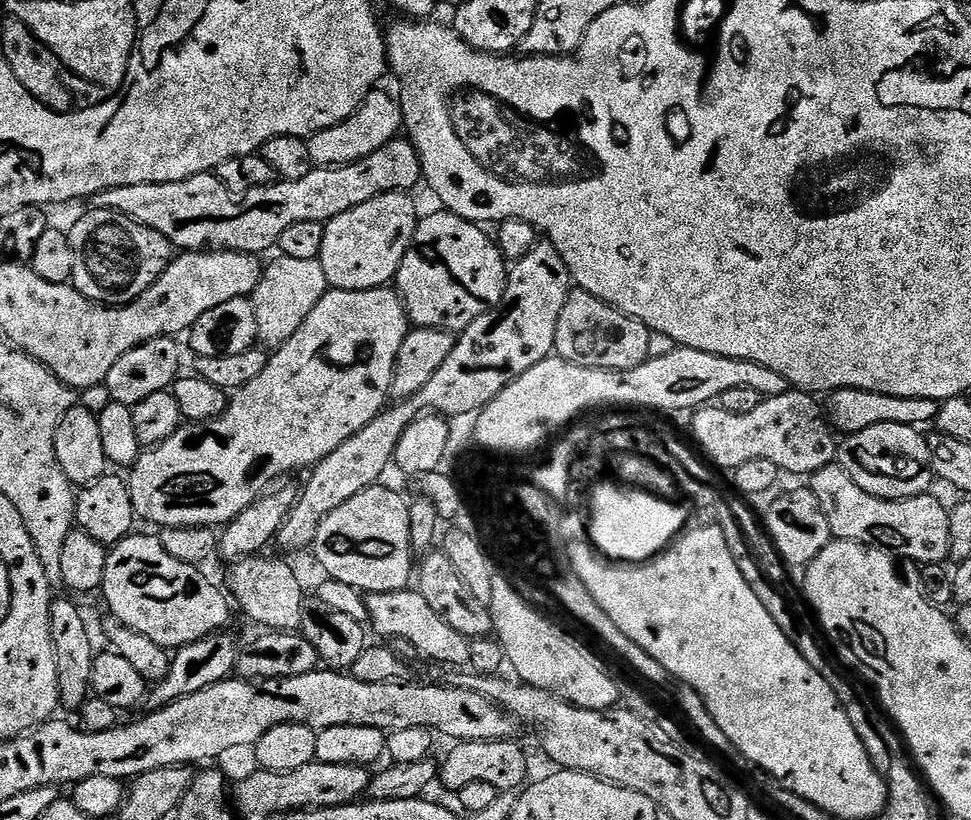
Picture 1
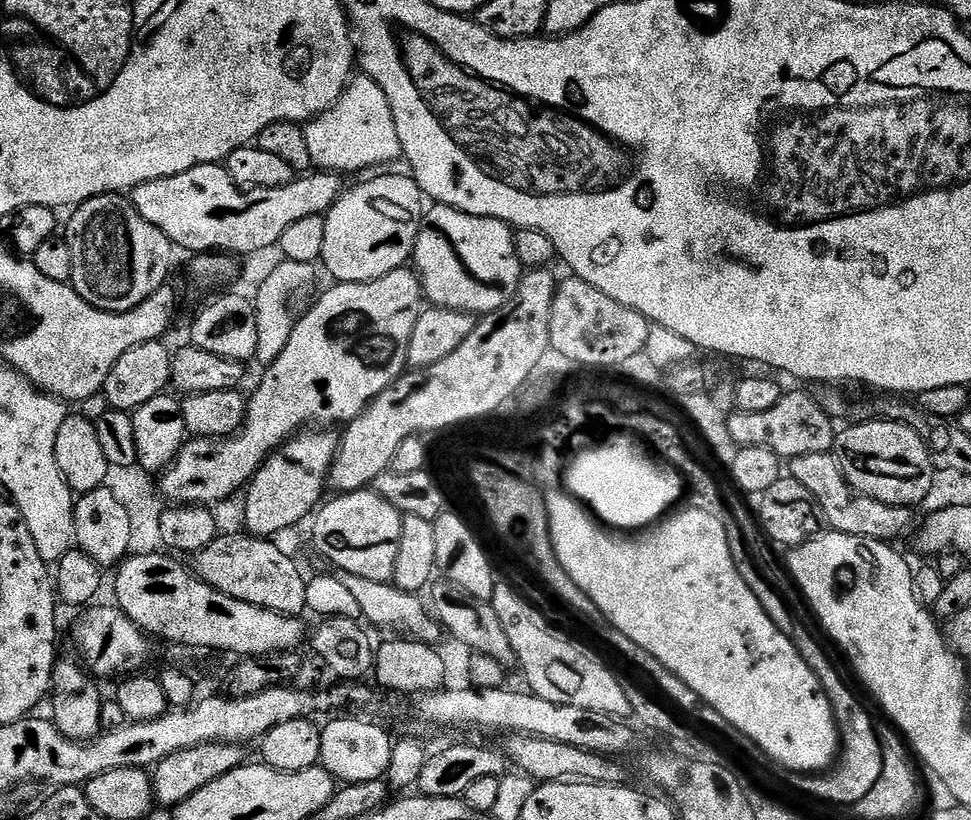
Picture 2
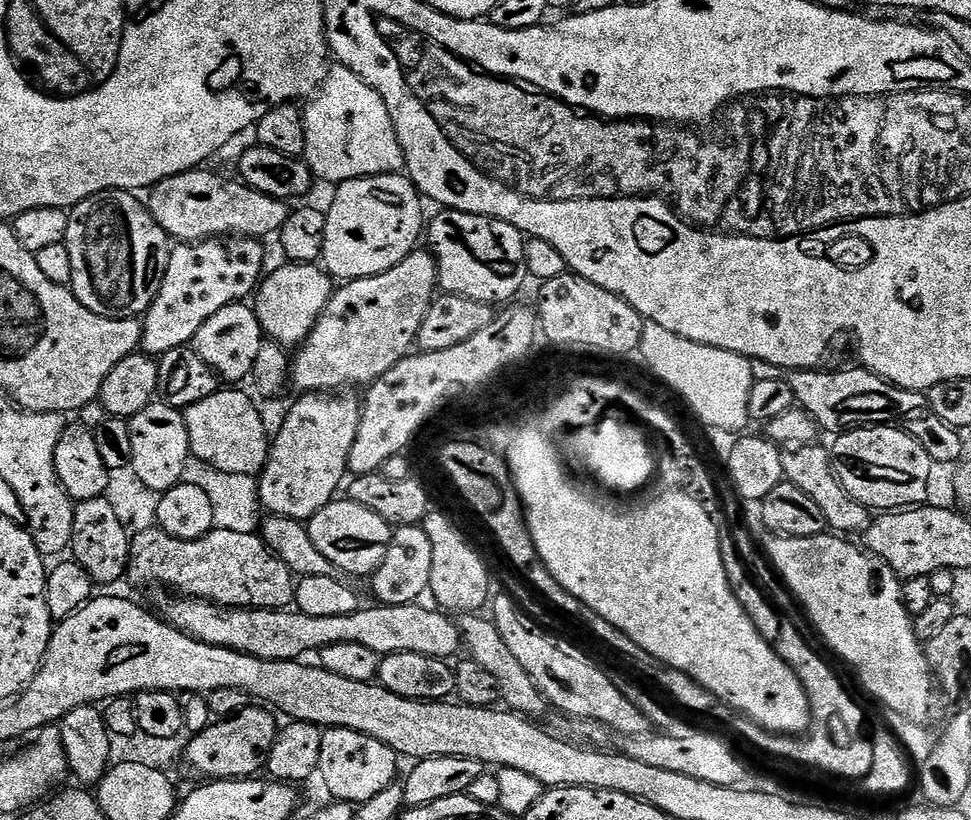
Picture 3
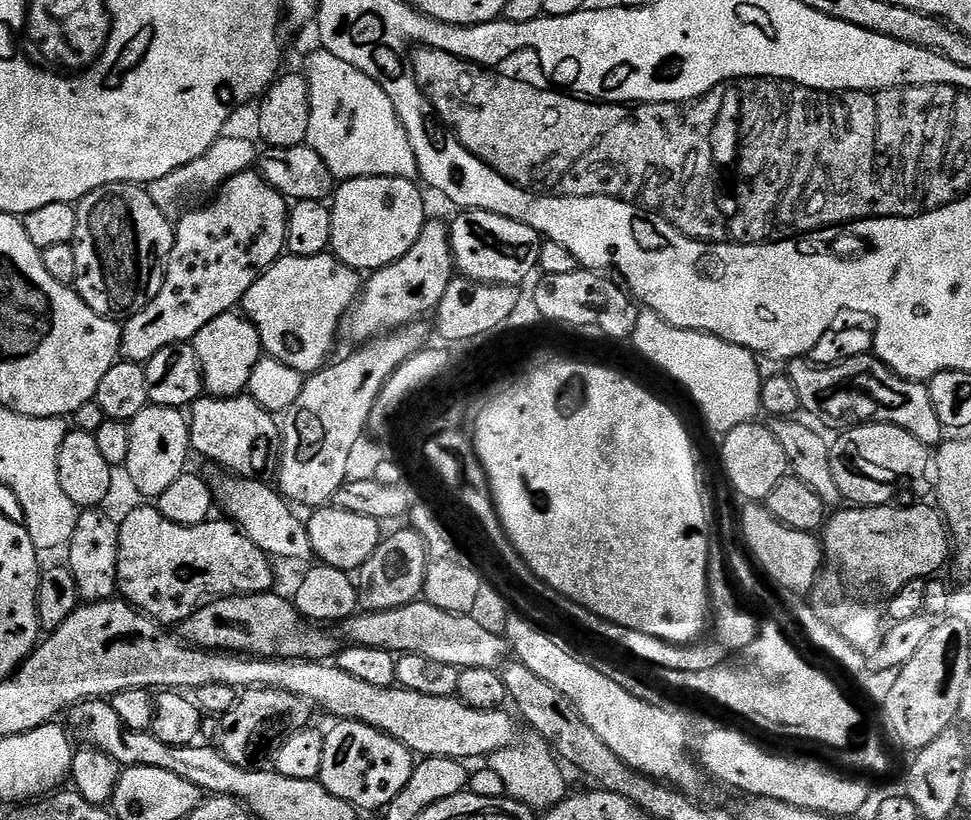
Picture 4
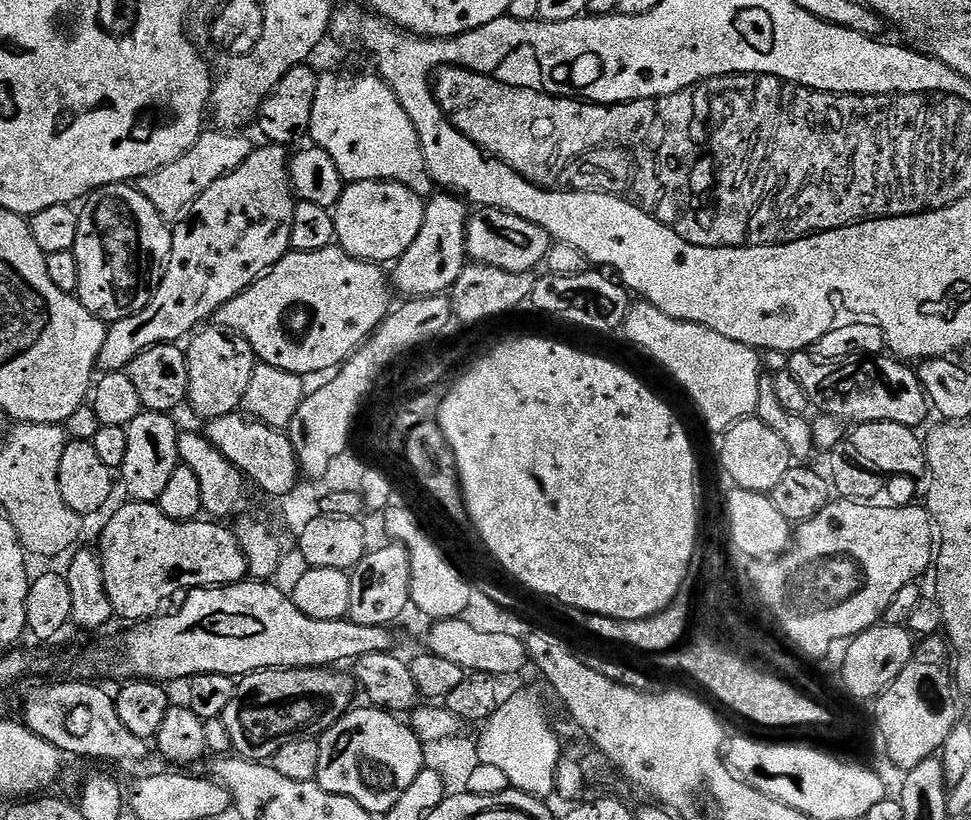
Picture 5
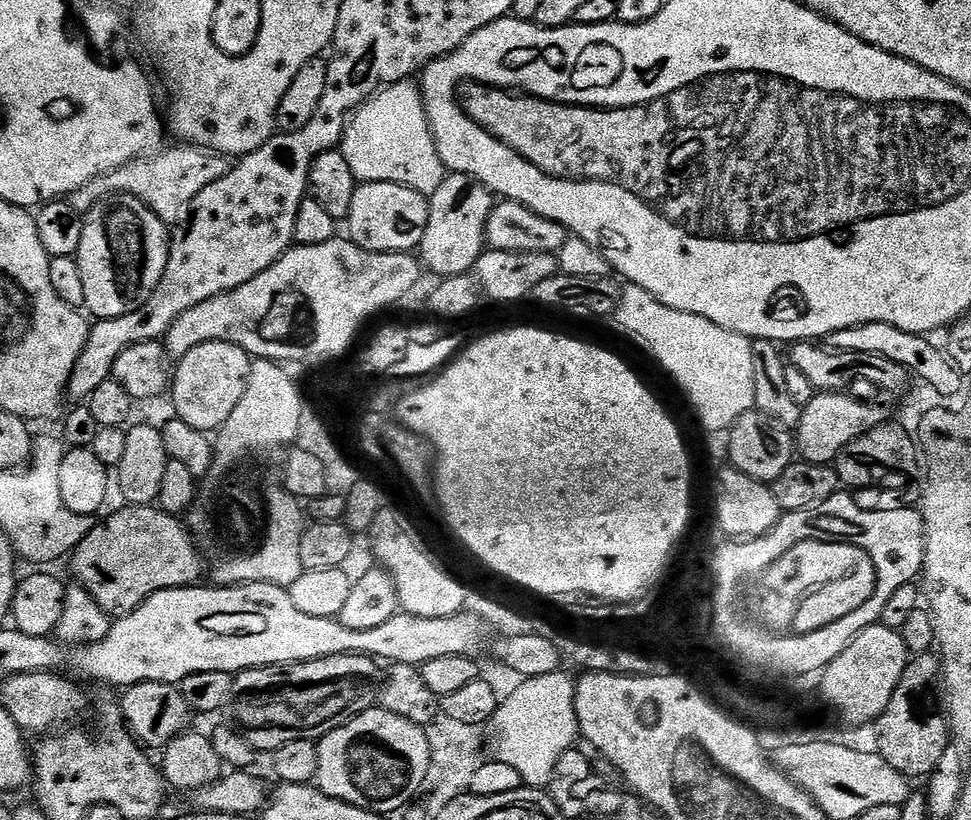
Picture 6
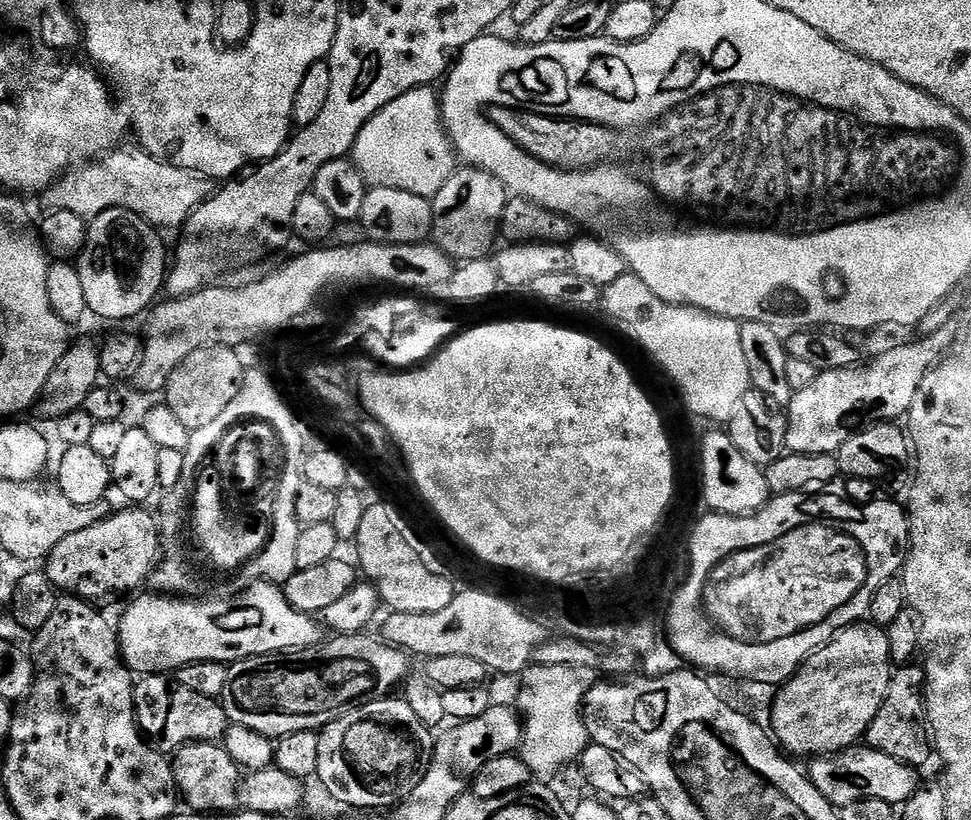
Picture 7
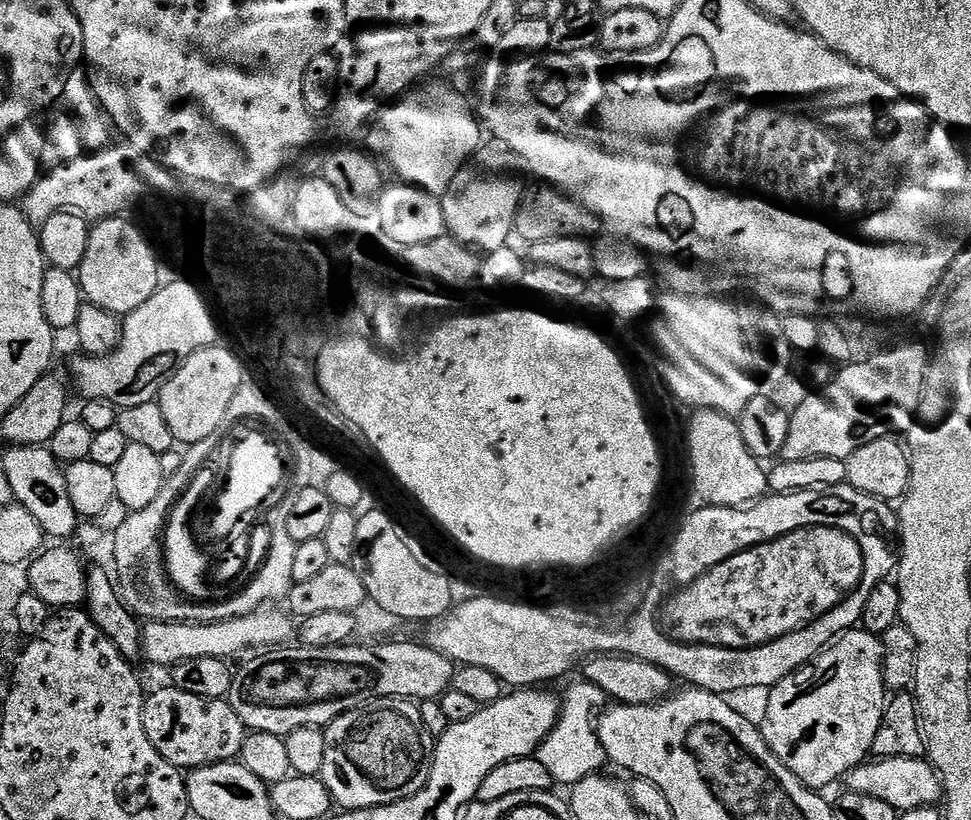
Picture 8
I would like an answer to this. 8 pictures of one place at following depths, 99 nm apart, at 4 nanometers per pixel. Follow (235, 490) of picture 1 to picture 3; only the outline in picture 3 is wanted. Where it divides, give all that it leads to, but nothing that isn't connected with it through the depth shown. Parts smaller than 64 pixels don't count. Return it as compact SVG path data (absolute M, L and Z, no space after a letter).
M428 250L410 253L398 266L382 274L337 287L314 330L291 361L291 387L307 394L348 390L351 384L373 384L413 351L422 322L437 295L436 257Z

